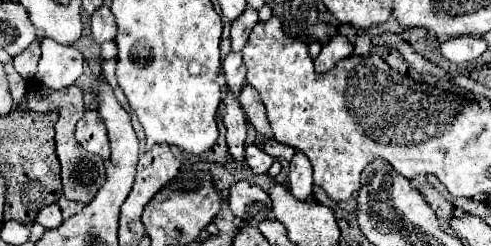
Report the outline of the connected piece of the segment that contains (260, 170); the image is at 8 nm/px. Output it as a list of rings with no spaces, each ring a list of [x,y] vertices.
[[[249,144],[249,146],[245,148],[245,160],[247,160],[249,170],[251,170],[253,174],[257,174],[257,176],[267,174],[269,166],[273,164],[273,158],[271,158],[265,150],[261,150],[259,146],[255,146],[255,144]]]

